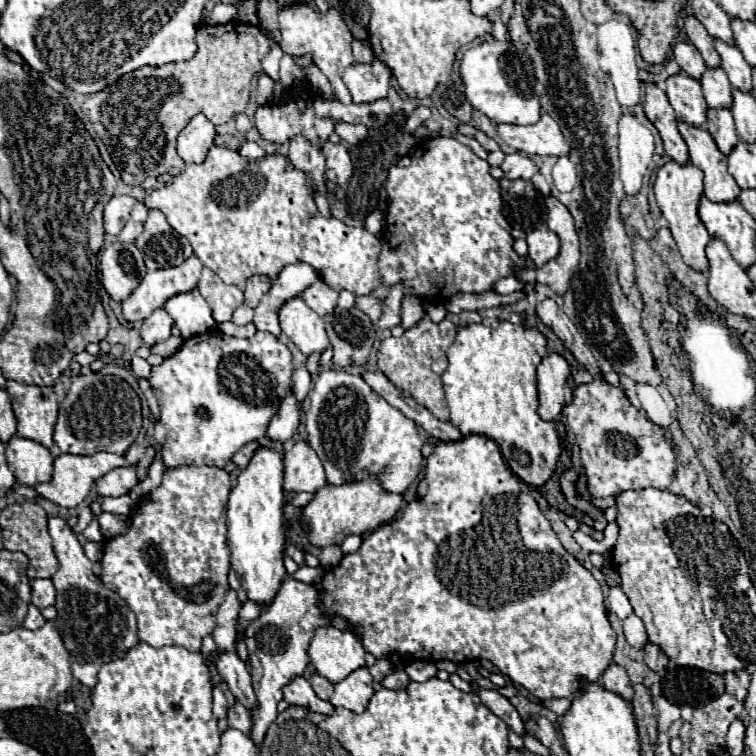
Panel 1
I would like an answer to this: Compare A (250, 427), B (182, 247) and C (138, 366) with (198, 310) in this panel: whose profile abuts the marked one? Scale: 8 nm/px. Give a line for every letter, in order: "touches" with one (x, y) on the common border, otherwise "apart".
A: touches (201, 333)
B: apart
C: apart

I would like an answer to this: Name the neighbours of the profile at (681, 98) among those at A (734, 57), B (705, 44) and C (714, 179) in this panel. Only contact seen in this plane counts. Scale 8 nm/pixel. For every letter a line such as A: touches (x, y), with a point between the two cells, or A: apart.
A: apart
B: apart
C: touches (690, 124)

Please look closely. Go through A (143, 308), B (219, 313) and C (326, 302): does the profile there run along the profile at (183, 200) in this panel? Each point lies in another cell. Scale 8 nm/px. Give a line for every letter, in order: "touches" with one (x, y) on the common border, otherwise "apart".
A: touches (198, 260)
B: touches (222, 279)
C: touches (328, 284)

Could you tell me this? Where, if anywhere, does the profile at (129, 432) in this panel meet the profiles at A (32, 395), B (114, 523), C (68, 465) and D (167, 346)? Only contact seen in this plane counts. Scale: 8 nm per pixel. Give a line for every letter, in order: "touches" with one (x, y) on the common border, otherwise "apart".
A: touches (55, 424)
B: apart
C: touches (94, 453)
D: apart

